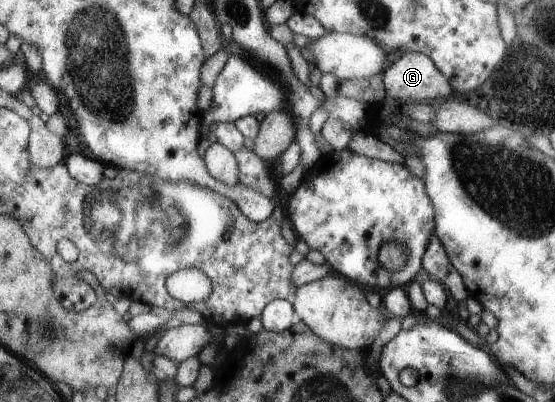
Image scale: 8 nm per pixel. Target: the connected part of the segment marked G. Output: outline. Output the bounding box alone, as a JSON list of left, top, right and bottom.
[381,52,454,104]

